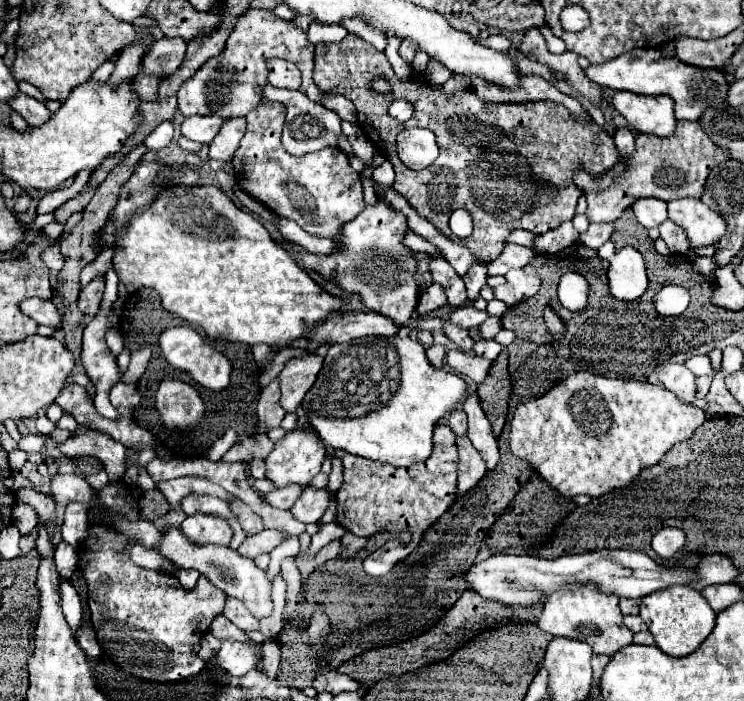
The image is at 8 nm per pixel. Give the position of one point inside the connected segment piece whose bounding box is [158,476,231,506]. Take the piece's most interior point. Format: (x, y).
(173, 489)

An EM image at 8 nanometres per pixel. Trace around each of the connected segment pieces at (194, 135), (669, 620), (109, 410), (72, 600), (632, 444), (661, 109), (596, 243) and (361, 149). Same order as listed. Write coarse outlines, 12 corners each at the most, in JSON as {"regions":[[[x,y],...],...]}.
{"regions":[[[190,116],[182,136],[208,144],[226,120],[220,116]],[[690,586],[644,596],[640,616],[656,646],[694,652],[716,624]],[[106,272],[102,308],[82,336],[82,364],[96,382],[96,410],[118,420],[108,392],[120,380],[104,334],[118,320],[118,274]],[[60,578],[60,606],[70,630],[82,620],[78,592],[66,578]],[[576,372],[510,450],[600,498],[706,422],[660,384]],[[616,92],[612,104],[642,134],[672,136],[670,96]],[[590,224],[580,242],[598,250],[608,242],[614,224]],[[350,138],[352,154],[366,168],[374,160],[374,144],[368,138]]]}

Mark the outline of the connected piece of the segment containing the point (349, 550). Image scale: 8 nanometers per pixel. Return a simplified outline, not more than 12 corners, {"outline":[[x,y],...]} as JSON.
{"outline":[[346,534],[340,544],[338,558],[356,556],[368,538]]}

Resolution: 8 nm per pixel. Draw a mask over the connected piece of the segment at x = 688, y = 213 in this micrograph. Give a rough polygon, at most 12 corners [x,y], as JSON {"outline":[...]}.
{"outline":[[696,198],[668,202],[690,250],[716,246],[728,228]]}

